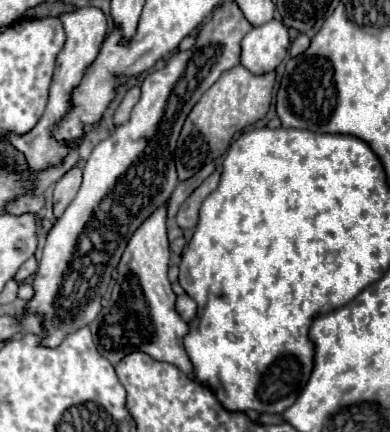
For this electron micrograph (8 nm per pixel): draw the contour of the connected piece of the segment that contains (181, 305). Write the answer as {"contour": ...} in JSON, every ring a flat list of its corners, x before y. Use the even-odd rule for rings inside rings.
{"contour":[[178,296,178,300,176,300,176,310,178,310,178,314,182,316,182,320,186,320,186,322,190,322,194,316,196,316,196,302,190,298,190,296]]}

